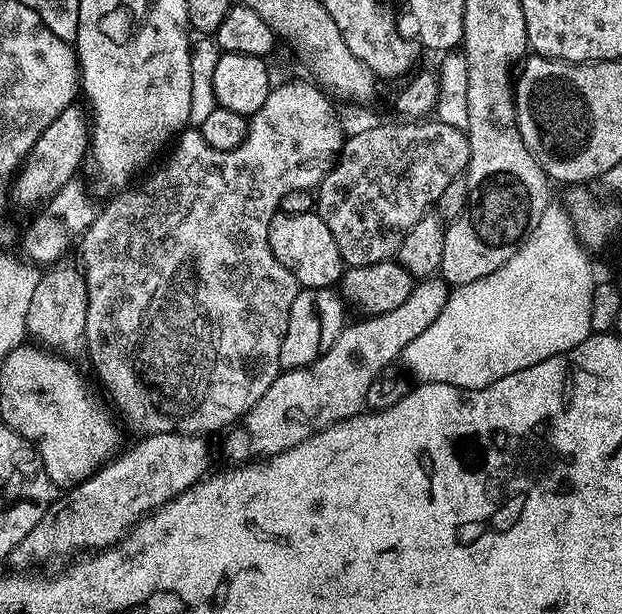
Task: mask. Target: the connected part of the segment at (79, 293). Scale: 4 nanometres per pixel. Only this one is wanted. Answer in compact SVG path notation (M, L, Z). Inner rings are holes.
M62 266L51 268L40 277L27 309L26 333L41 348L67 360L76 361L76 358L84 357L87 352L85 329L88 292L79 270L75 266L74 268Z

